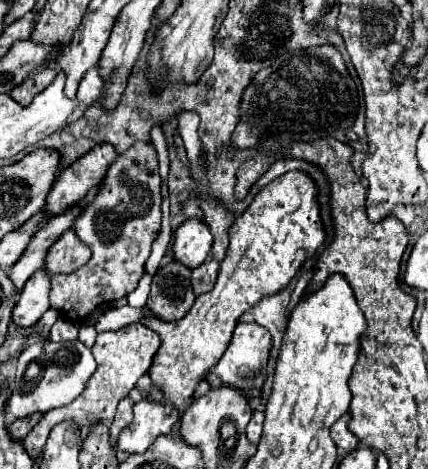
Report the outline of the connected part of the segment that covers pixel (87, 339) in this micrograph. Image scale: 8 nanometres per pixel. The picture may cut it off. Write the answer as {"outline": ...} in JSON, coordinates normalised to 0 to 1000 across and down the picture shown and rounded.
{"outline":[[[192,695],[185,704],[182,723],[206,742],[213,742],[227,719],[229,710],[220,695]]]}

